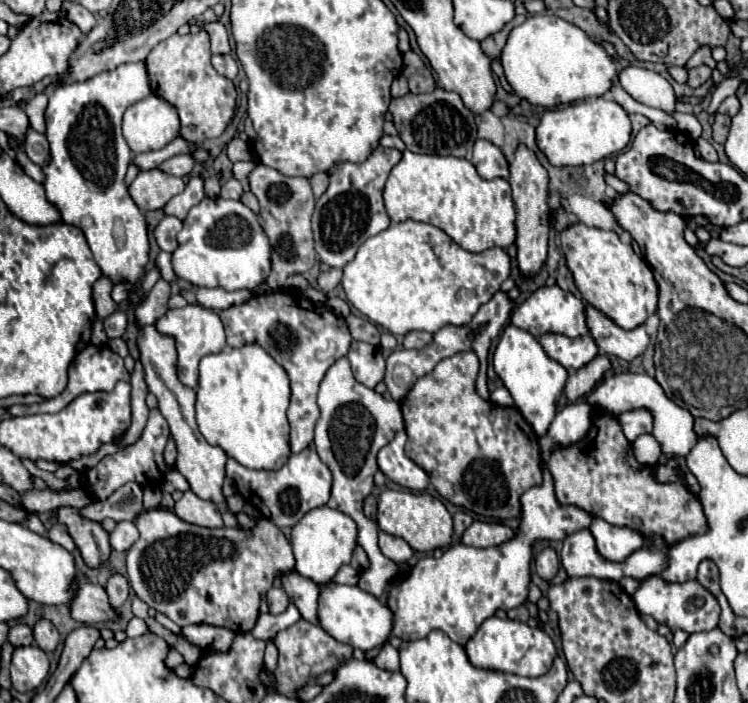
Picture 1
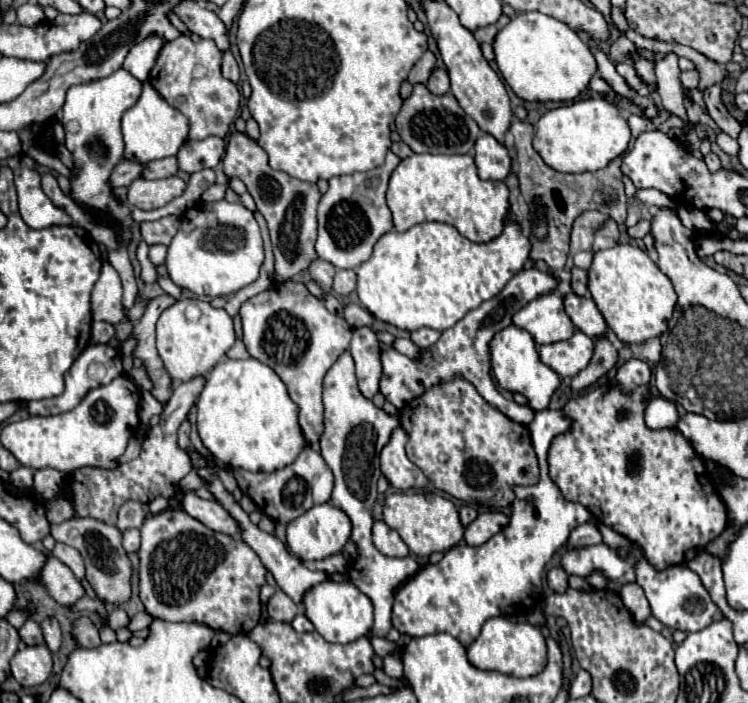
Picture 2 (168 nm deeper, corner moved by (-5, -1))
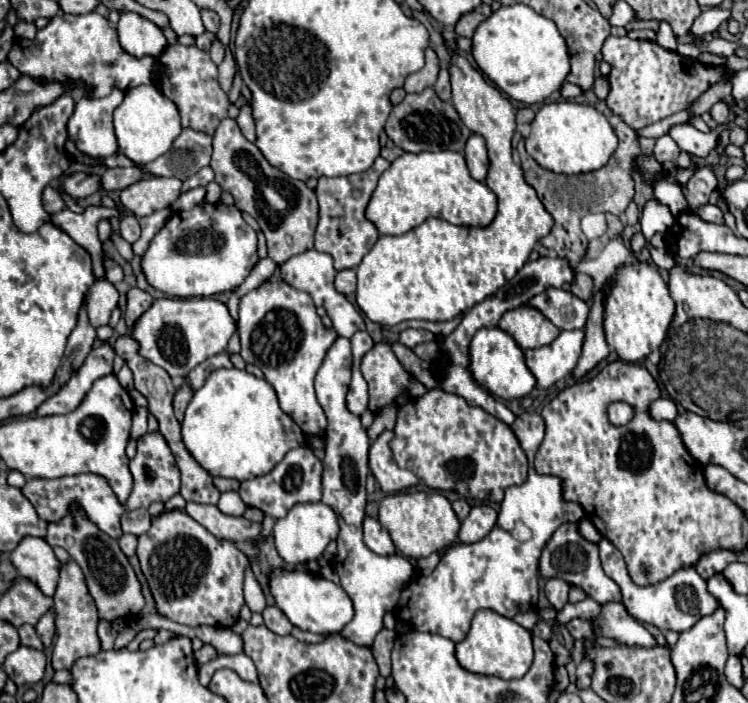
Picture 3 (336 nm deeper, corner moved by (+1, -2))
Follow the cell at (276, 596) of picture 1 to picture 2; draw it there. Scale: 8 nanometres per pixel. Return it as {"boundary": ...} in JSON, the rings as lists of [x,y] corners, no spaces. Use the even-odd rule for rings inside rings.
{"boundary":[[[276,588],[274,596],[268,600],[268,616],[278,622],[292,622],[294,616],[300,614],[300,606],[292,602],[280,588]]]}

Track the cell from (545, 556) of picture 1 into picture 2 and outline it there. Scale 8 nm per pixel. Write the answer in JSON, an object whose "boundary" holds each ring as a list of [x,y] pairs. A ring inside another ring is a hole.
{"boundary":[[[552,568],[548,572],[548,586],[554,592],[564,592],[568,588],[568,574],[564,572],[564,568]]]}

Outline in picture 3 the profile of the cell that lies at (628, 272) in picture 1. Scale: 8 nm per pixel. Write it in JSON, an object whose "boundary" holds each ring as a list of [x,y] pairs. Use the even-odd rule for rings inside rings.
{"boundary":[[[648,263],[626,265],[616,271],[614,279],[608,283],[606,295],[606,313],[604,313],[604,331],[610,349],[618,353],[622,361],[640,363],[654,349],[658,349],[674,319],[674,303],[668,293],[668,285]]]}

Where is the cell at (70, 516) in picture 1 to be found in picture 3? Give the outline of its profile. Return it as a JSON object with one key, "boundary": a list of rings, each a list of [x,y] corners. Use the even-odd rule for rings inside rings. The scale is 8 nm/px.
{"boundary":[[[82,511],[66,515],[58,523],[48,523],[48,533],[44,539],[52,547],[66,549],[70,557],[80,565],[88,583],[88,591],[96,601],[100,619],[110,623],[116,619],[132,621],[144,609],[142,585],[136,579],[136,573],[128,563],[128,557],[120,551],[118,541],[110,535],[104,535],[104,531],[100,531]]]}

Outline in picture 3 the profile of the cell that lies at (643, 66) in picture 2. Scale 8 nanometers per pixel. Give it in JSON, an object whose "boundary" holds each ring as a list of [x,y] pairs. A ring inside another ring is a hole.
{"boundary":[[[610,35],[602,45],[602,57],[612,67],[608,75],[610,93],[606,97],[606,105],[632,129],[642,129],[668,115],[688,109],[702,93],[730,73],[726,65],[704,65],[698,59],[666,51],[656,41],[638,41],[630,37]]]}

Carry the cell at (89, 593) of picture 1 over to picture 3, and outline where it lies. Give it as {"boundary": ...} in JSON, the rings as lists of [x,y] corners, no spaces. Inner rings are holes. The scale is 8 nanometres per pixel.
{"boundary":[[[24,537],[10,553],[10,561],[16,567],[18,575],[34,581],[44,595],[54,595],[58,585],[60,561],[44,539]]]}

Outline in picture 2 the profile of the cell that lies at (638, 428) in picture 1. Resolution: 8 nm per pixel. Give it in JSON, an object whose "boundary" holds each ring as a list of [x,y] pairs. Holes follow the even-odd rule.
{"boundary":[[[650,398],[644,410],[644,422],[650,430],[664,430],[674,428],[678,422],[676,404],[666,398]]]}

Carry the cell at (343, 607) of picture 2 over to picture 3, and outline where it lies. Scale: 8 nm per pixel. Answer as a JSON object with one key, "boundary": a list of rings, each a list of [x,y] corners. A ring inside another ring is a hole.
{"boundary":[[[274,567],[268,573],[268,587],[274,597],[276,607],[288,617],[288,621],[294,627],[300,627],[304,631],[324,633],[324,635],[340,633],[340,629],[354,617],[352,601],[346,595],[346,591],[340,585],[336,585],[320,575],[314,575],[310,571]]]}

